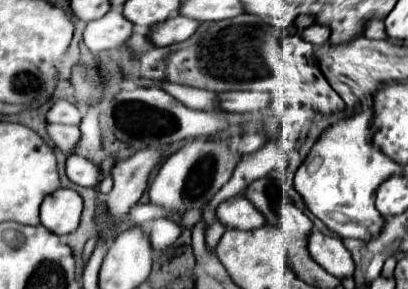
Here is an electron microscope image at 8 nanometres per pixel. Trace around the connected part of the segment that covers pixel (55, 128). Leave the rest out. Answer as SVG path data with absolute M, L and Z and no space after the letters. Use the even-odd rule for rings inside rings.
M47 124L47 132L55 146L65 154L75 154L79 142L81 142L81 130L77 126L63 126L63 124Z

